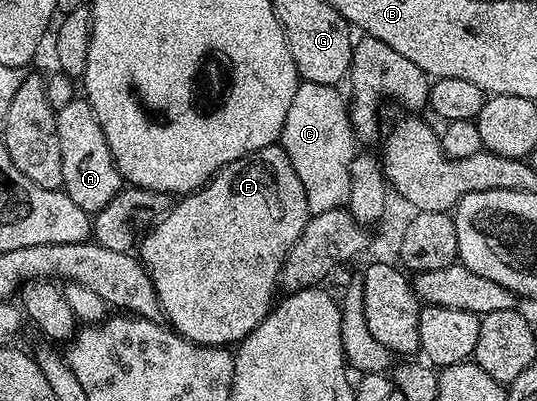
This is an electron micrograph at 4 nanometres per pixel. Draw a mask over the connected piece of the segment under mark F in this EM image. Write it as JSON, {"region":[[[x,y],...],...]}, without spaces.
{"region":[[[278,144],[265,146],[257,150],[256,153],[249,154],[247,158],[241,158],[232,164],[228,164],[224,169],[218,171],[210,181],[204,183],[199,190],[194,191],[193,194],[179,197],[170,209],[145,231],[146,239],[142,242],[142,254],[140,253],[140,261],[146,267],[146,271],[150,273],[150,278],[154,282],[165,321],[169,323],[174,333],[201,346],[230,348],[239,342],[243,342],[274,309],[276,305],[274,290],[276,294],[280,286],[282,265],[292,248],[292,244],[296,244],[296,240],[300,240],[300,232],[304,232],[306,222],[311,216],[308,200],[305,199],[305,188],[292,166],[292,161],[281,145]]]}

